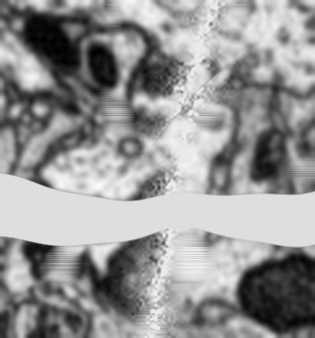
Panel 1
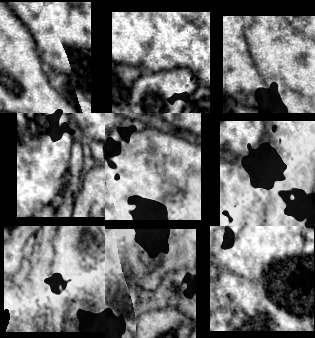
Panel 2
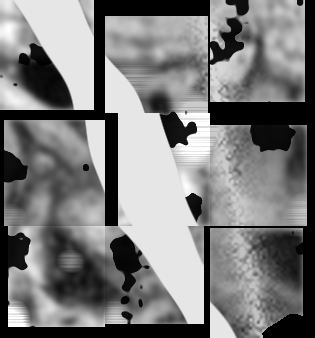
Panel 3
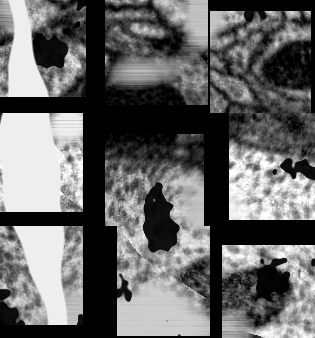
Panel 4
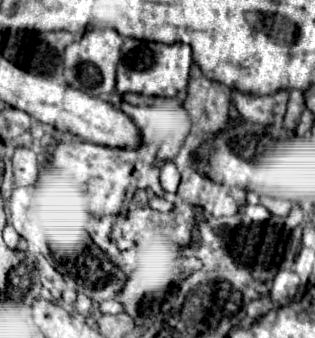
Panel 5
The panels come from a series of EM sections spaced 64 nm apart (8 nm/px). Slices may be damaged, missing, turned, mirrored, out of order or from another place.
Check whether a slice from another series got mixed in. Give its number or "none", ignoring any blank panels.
4

